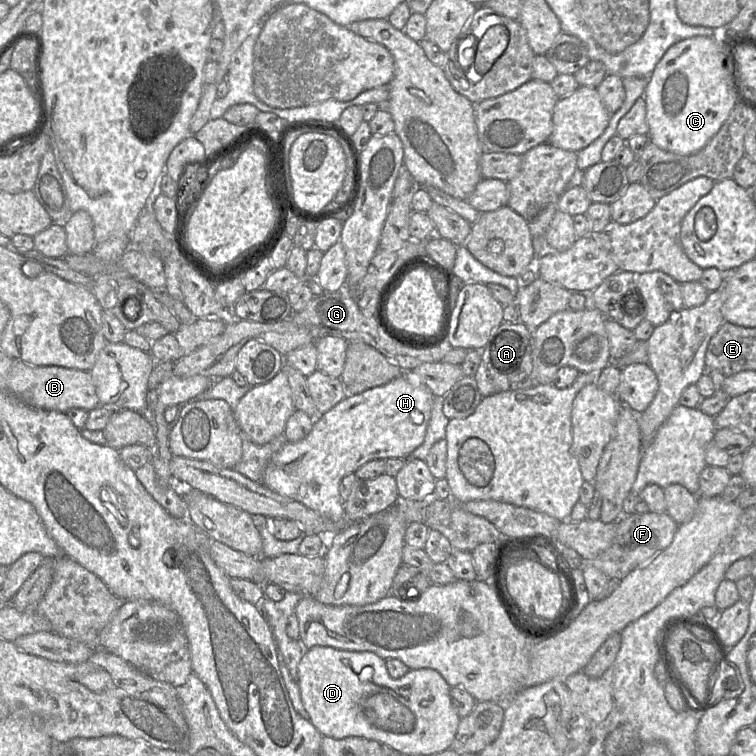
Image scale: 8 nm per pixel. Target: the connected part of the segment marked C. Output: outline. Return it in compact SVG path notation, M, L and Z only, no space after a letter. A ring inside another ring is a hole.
M694 36L673 44L647 79L644 99L649 141L680 155L701 150L719 131L738 102L730 71L724 64L723 40Z

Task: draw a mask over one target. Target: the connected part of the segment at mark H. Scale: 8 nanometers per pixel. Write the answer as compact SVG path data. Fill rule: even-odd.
M404 371L403 376L373 387L361 394L345 397L329 411L314 420L310 433L298 442L286 442L267 464L262 484L275 493L302 503L332 521L344 516L339 484L343 477L354 474L365 463L376 459L407 459L425 437L434 394L421 383L417 374Z

